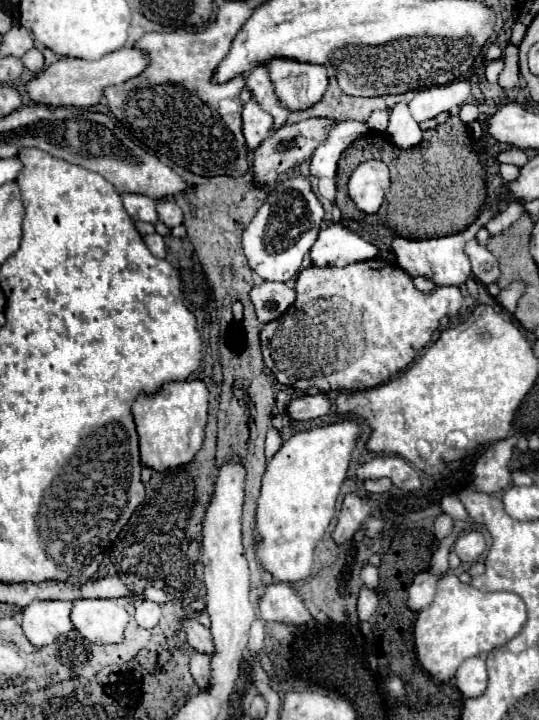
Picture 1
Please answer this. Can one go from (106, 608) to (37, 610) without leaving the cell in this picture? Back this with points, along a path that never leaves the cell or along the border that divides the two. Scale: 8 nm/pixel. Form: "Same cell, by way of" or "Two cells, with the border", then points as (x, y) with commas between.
Two cells, with the border (73, 602), (73, 607), (71, 610), (71, 622), (73, 628)

